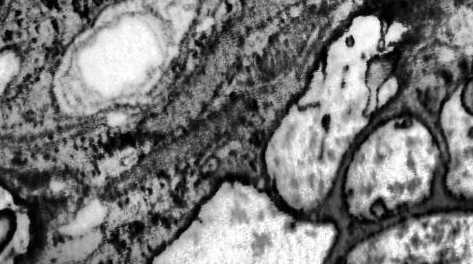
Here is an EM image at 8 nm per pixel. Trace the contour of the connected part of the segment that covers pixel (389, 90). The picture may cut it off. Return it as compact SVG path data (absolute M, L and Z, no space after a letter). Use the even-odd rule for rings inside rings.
M392 74L382 86L380 86L380 94L378 94L378 108L384 108L392 98L396 98L398 90L402 86L402 78L398 74Z

